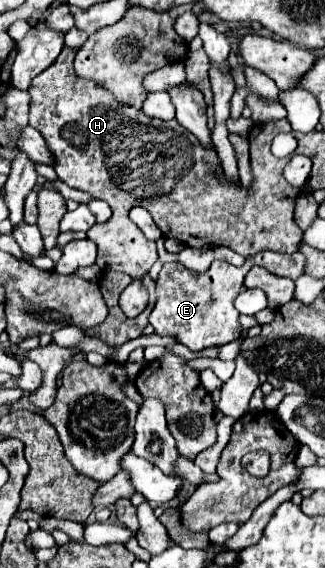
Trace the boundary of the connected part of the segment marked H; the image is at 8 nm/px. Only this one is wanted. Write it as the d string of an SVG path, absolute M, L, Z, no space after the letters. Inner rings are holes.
M64 47L52 67L34 77L30 87L30 125L42 133L50 151L56 157L56 173L58 177L80 191L88 191L96 199L106 201L112 207L112 217L106 223L94 225L88 231L88 239L98 245L96 265L102 271L122 271L136 279L136 269L150 269L156 263L156 243L148 241L144 233L128 219L128 211L136 205L144 207L154 223L164 231L164 237L174 237L188 247L204 247L204 245L224 245L234 249L236 253L250 257L260 251L278 251L278 253L294 253L298 251L298 243L302 239L302 229L294 223L294 201L304 189L296 189L286 183L282 171L290 157L276 159L270 153L270 143L278 133L292 133L290 123L286 119L268 121L254 127L254 135L250 137L250 159L254 171L254 189L246 191L240 185L228 183L224 171L220 167L220 159L212 149L204 149L200 141L178 125L176 119L162 121L148 117L146 113L120 105L112 93L108 93L102 85L90 79L82 79L74 73L74 57L76 49Z

